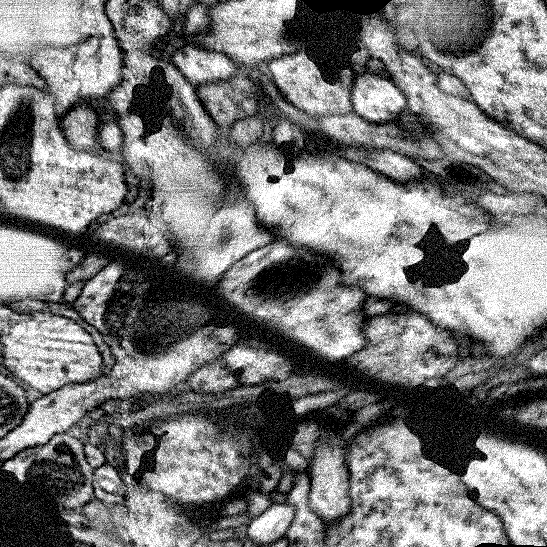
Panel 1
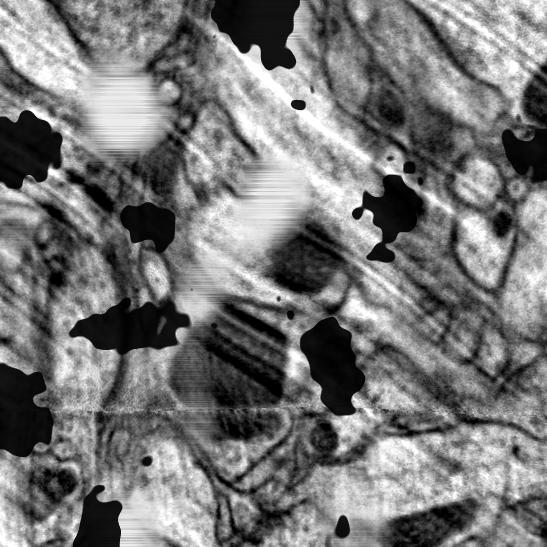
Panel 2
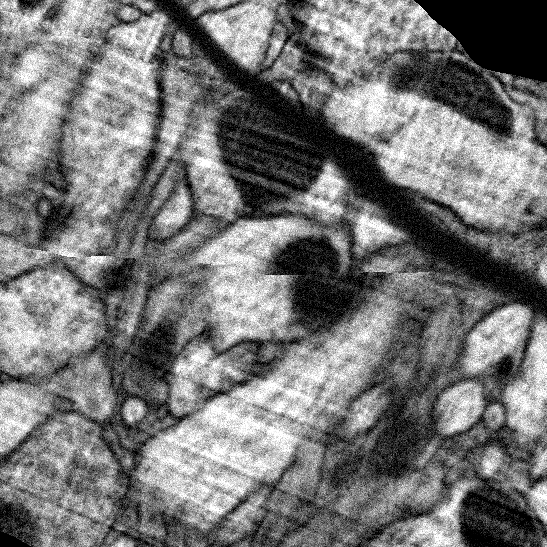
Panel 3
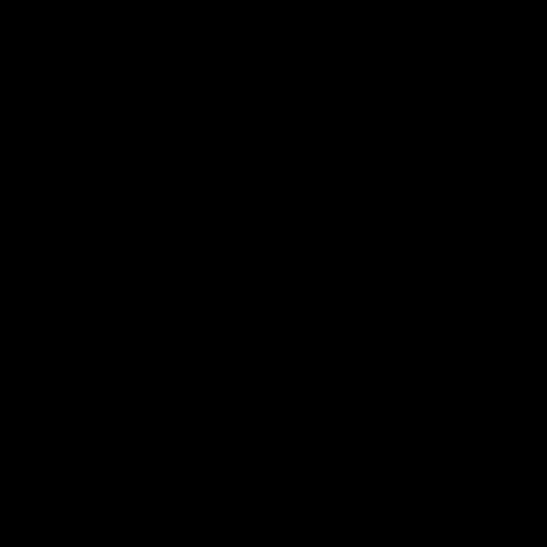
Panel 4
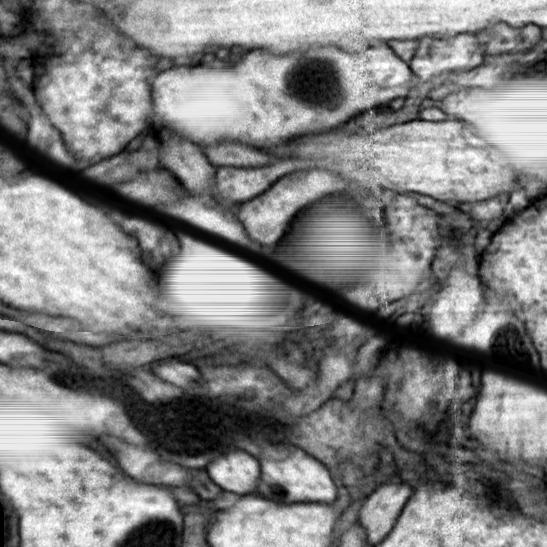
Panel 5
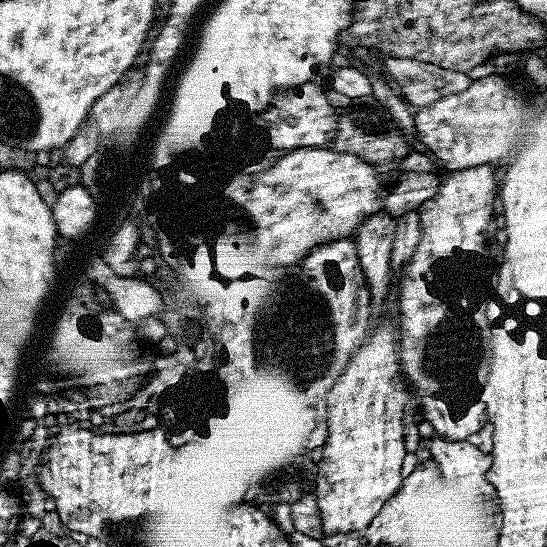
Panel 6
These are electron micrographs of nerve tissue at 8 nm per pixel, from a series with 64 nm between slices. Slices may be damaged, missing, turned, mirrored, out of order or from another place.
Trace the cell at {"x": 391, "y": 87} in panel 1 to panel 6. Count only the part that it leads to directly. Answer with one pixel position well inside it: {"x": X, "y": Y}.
{"x": 77, "y": 215}

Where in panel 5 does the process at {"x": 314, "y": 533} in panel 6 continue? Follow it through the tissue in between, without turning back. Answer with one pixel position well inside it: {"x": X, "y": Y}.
{"x": 489, "y": 208}

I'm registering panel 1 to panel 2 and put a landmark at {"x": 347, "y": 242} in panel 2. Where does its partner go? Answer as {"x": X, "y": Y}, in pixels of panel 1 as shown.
{"x": 324, "y": 231}

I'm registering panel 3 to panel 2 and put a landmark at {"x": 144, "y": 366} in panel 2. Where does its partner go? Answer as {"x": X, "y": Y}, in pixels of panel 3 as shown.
{"x": 183, "y": 119}

